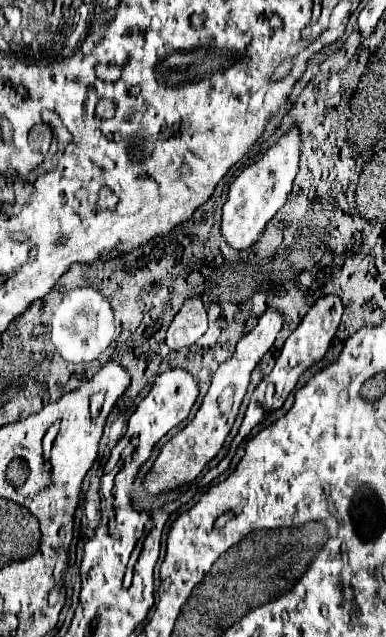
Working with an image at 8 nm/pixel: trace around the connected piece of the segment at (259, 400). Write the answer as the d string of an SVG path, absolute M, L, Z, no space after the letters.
M324 296L320 298L304 316L304 320L300 322L300 326L290 334L290 338L284 342L284 348L276 360L274 370L258 384L258 388L254 390L250 404L246 408L246 416L244 416L244 426L248 424L260 424L262 418L270 412L276 410L284 404L284 400L288 398L288 394L294 390L300 374L310 368L314 362L322 360L322 356L326 354L338 326L340 326L340 318L342 318L342 300L338 296Z

